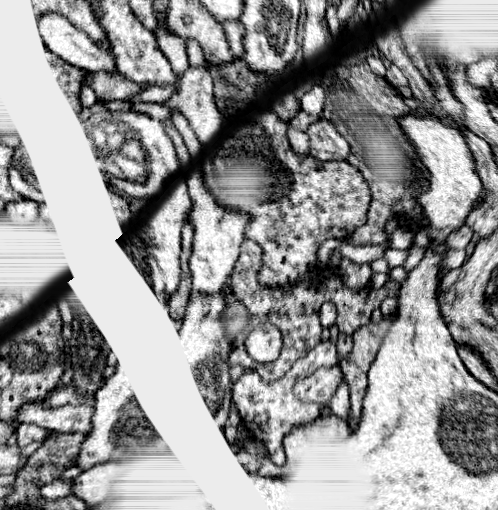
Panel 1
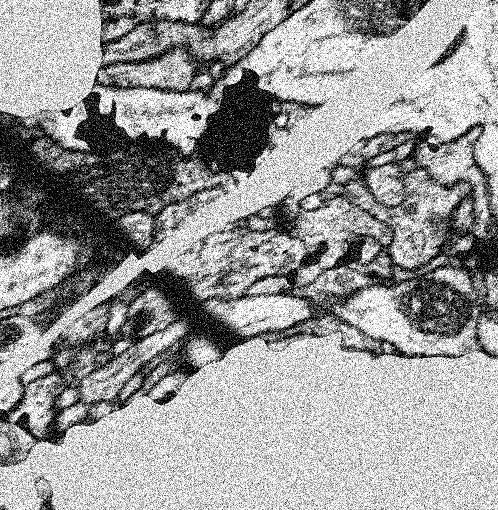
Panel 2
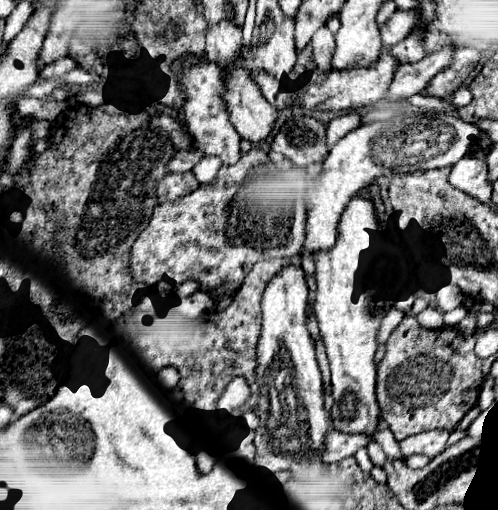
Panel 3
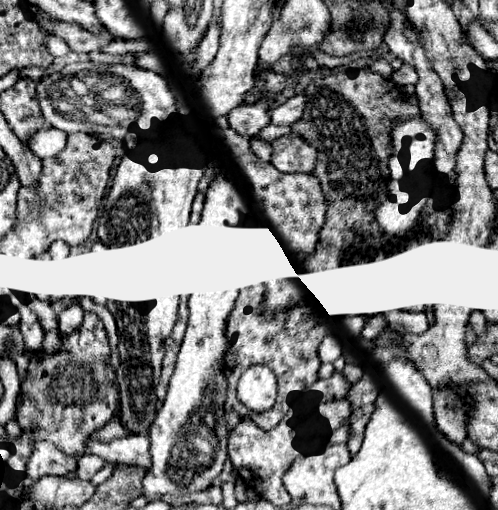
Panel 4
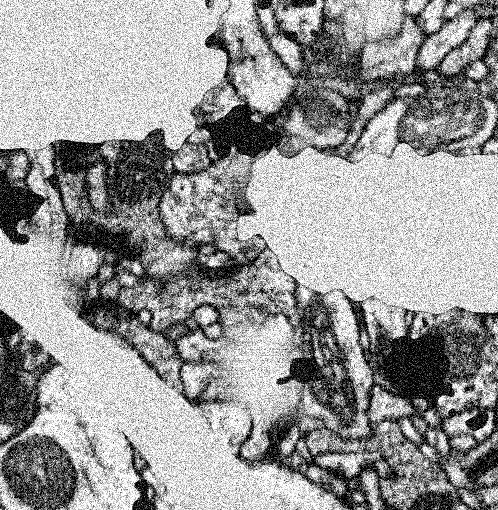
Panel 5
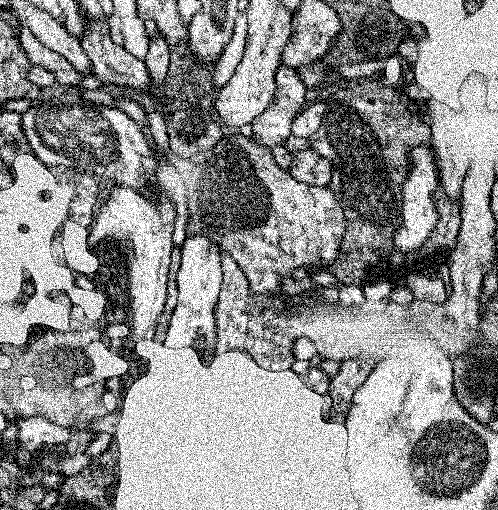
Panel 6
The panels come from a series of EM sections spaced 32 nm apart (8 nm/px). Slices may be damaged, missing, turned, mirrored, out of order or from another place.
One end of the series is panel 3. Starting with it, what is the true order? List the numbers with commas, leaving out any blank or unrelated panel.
3, 5, 6, 4, 1, 2

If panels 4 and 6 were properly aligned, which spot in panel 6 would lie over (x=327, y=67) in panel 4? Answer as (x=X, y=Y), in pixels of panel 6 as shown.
(x=342, y=77)

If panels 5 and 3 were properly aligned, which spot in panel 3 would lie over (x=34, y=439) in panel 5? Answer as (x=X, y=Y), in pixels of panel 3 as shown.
(x=54, y=409)

